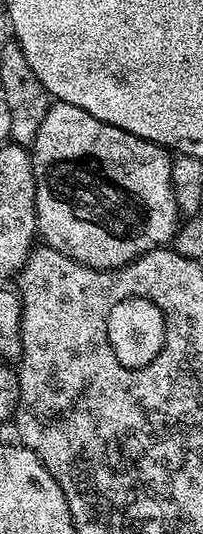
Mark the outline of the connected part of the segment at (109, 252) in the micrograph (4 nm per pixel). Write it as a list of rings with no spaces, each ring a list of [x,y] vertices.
[[[56,101],[48,108],[46,118],[42,121],[41,128],[38,129],[38,137],[30,148],[30,154],[34,169],[34,181],[36,182],[36,230],[39,238],[58,253],[62,253],[87,267],[93,267],[99,271],[109,271],[115,267],[125,267],[127,263],[133,263],[147,251],[171,244],[175,240],[176,229],[182,216],[176,207],[174,189],[172,188],[173,156],[165,148],[159,147],[149,139],[138,137],[126,129],[110,125],[106,121],[86,113],[86,109],[78,109],[78,105]]]

